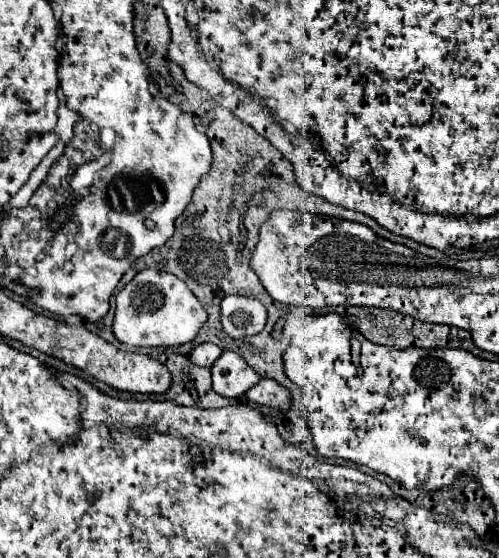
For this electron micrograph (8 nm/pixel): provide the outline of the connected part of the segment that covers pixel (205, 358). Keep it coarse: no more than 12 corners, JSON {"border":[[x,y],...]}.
{"border":[[201,343],[189,359],[199,367],[213,367],[221,357],[221,347]]}

